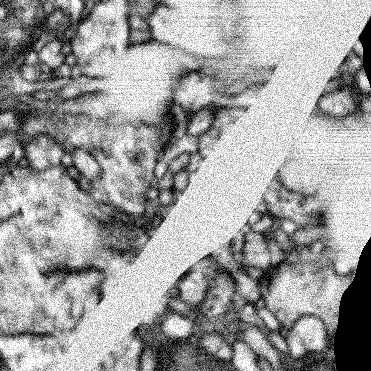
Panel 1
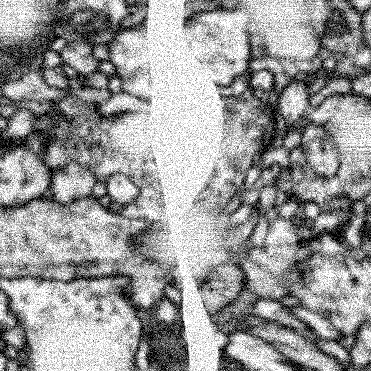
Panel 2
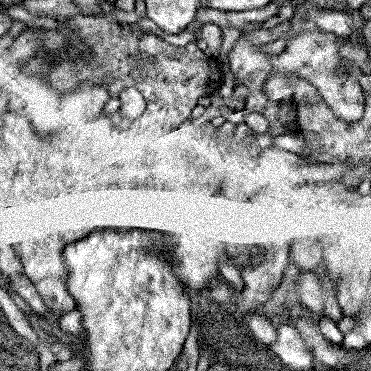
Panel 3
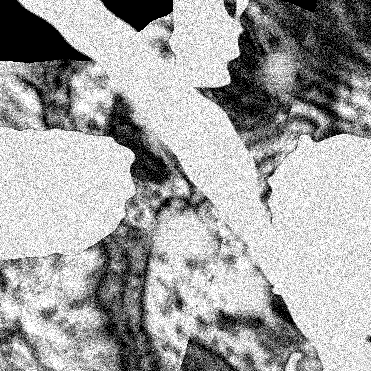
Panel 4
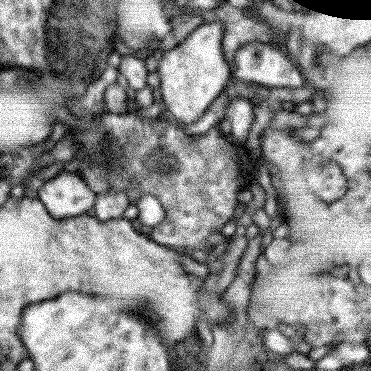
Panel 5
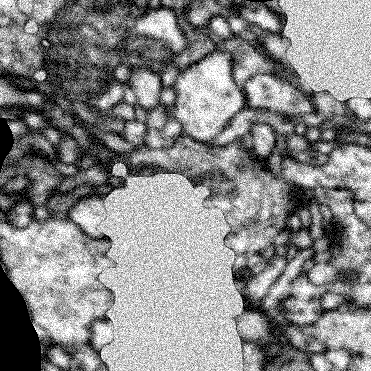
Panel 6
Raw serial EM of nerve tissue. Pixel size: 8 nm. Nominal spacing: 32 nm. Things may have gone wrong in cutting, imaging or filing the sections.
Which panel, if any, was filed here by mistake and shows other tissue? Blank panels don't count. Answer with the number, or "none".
4

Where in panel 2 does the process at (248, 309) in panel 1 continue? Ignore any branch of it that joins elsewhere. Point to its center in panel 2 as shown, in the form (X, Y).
(270, 309)

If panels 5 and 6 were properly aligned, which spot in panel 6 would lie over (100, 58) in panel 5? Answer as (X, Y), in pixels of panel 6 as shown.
(107, 68)

